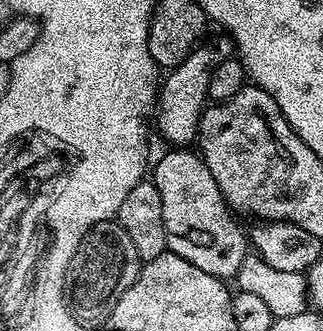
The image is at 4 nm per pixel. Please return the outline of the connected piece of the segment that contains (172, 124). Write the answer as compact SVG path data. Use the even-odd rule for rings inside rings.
M228 38L217 40L214 42L214 44L209 43L210 42L202 42L198 44L196 50L187 58L183 58L183 62L179 62L179 66L172 69L172 71L166 75L169 77L167 77L166 80L164 77L163 83L160 85L159 95L155 101L157 107L155 112L155 120L157 116L157 128L159 131L161 131L162 138L169 143L169 146L189 146L196 141L197 131L201 125L201 114L205 111L207 101L209 100L211 72L215 70L215 66L219 66L219 62L230 59L230 57L234 55L235 49L233 42Z

